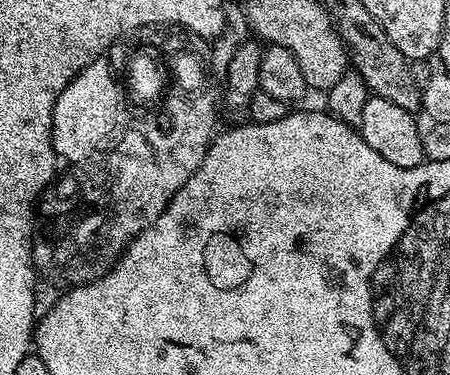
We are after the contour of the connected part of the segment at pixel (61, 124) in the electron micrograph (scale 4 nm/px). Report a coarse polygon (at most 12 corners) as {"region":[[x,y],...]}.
{"region":[[111,60],[58,94],[52,145],[65,165],[105,146],[118,103]]}

